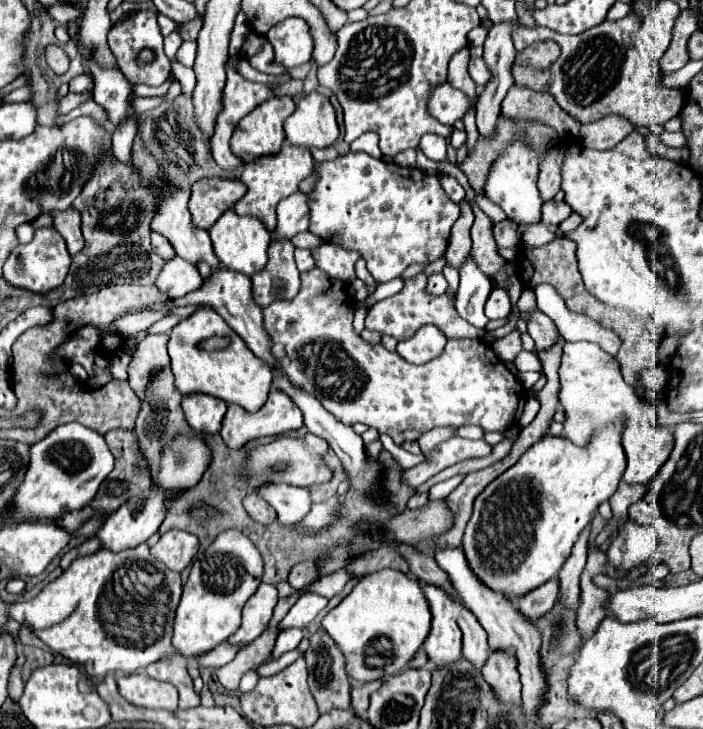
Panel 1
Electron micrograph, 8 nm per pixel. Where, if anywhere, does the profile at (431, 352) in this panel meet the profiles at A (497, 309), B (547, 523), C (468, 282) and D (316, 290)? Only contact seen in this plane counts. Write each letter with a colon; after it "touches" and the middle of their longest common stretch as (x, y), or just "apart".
A: apart
B: apart
C: apart
D: touches (421, 363)

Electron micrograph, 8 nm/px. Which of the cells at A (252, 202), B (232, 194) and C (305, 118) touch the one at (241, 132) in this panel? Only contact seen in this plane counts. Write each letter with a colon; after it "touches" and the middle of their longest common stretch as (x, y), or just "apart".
A: touches (268, 154)
B: apart
C: touches (287, 119)

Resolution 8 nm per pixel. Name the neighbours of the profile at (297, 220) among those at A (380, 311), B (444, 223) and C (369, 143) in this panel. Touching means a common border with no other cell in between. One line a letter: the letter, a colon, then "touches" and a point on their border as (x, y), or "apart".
A: apart
B: touches (309, 212)
C: apart

